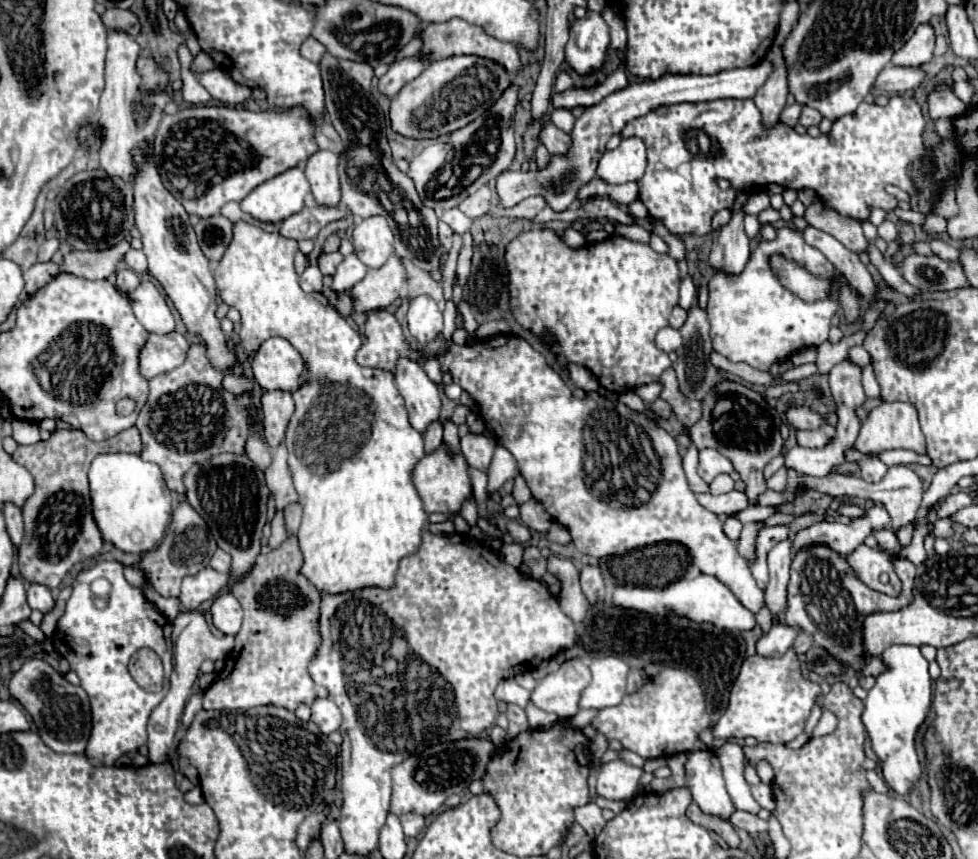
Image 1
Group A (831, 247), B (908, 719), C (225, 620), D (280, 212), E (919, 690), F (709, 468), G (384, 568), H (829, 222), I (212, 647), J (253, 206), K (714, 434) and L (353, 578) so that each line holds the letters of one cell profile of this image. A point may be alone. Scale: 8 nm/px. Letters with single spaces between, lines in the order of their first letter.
A
B E
C
D J
F
G L
H
I
K

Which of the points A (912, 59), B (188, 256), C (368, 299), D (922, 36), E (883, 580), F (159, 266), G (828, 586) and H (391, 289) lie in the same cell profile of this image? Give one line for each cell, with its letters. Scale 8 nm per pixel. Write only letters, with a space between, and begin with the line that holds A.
A D
B F
C H
E
G

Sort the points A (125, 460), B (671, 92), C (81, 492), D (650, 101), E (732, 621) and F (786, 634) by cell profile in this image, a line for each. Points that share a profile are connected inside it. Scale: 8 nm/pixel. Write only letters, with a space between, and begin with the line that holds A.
A
B D
C
E
F

